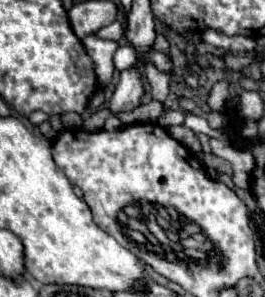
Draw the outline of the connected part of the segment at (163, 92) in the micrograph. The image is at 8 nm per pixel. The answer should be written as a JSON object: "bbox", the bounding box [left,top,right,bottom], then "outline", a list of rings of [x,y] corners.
{"bbox":[145,62,171,104],"outline":[[[147,62],[145,64],[145,78],[147,78],[149,86],[151,86],[151,96],[163,104],[165,98],[167,98],[167,94],[169,94],[171,74],[169,72],[163,74],[163,70],[159,70],[155,64]]]}

